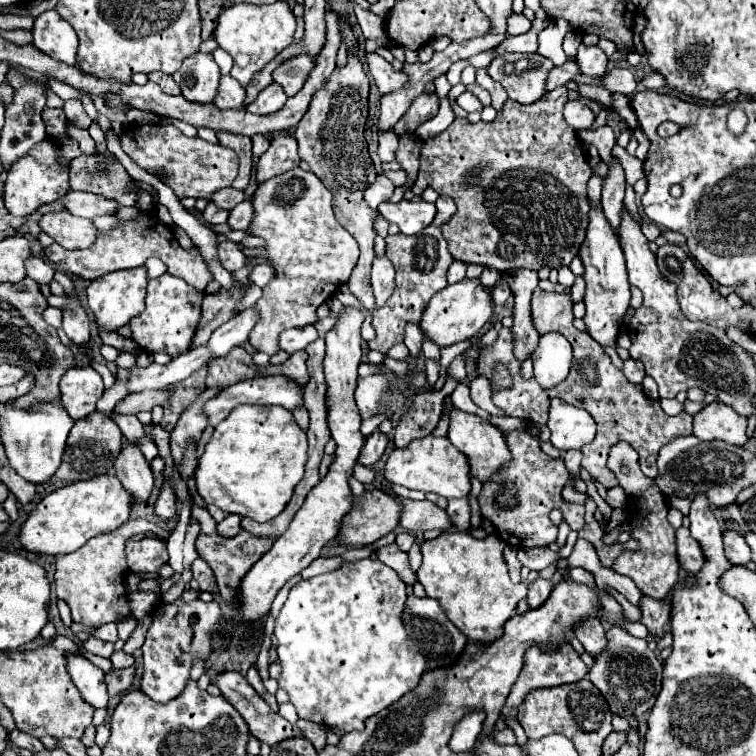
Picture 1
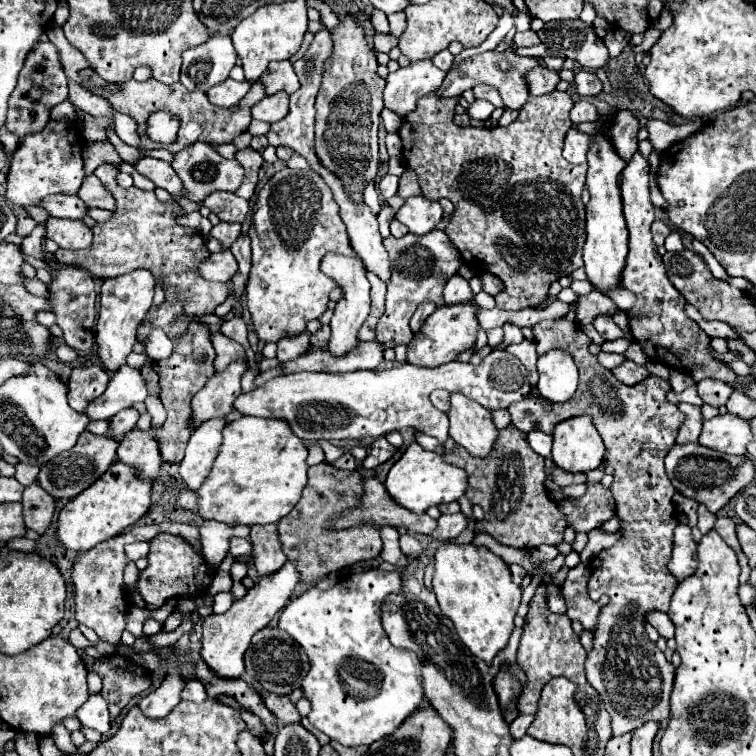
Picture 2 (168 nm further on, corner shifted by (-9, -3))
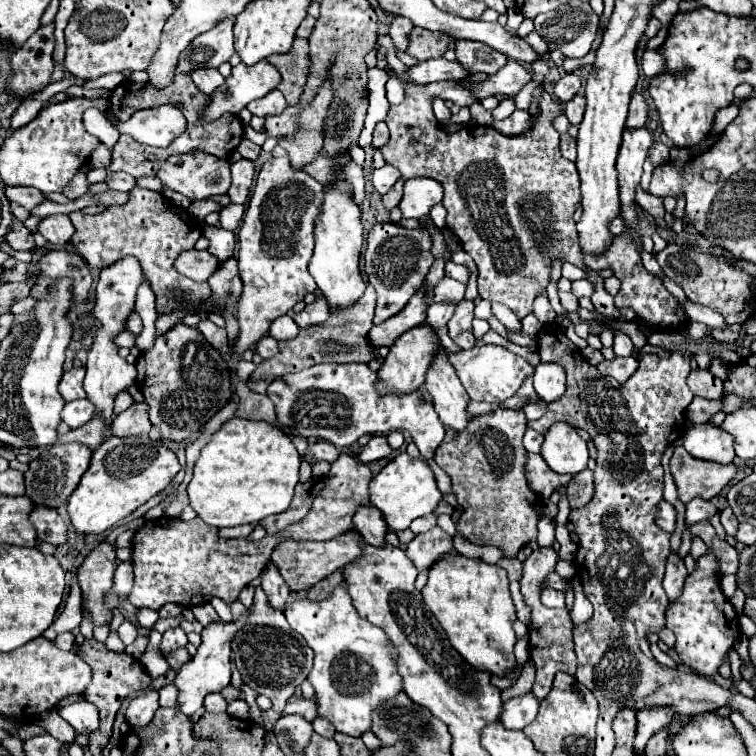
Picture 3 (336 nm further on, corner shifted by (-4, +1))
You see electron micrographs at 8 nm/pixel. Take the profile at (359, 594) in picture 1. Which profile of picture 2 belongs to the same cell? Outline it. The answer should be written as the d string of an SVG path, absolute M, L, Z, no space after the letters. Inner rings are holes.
M376 568L352 574L330 590L306 590L286 604L278 620L278 626L290 632L310 658L310 672L302 680L304 696L312 702L308 720L344 746L370 746L392 734L424 700L418 656L392 646L380 624L378 608L388 594L400 592L400 584L400 572ZM352 678L374 680L374 694L370 698L352 694L348 686Z

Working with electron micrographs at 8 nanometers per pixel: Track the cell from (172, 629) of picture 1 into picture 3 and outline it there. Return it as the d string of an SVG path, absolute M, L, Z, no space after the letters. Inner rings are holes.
M147 690L143 692L141 696L133 698L127 712L125 712L125 718L127 718L127 724L131 726L147 726L155 712L159 708L159 692L157 690Z

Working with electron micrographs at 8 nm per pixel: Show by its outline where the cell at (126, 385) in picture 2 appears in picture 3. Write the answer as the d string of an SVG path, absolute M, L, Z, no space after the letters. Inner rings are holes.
M87 398L67 402L63 408L63 422L69 424L71 428L79 428L87 424L87 420L91 420L93 416L95 416L95 404L91 404Z

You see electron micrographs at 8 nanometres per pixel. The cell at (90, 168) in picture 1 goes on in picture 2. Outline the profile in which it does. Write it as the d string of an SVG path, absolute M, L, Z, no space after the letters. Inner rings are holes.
M94 174L84 178L84 184L78 190L78 198L84 200L84 204L88 204L88 206L106 208L106 210L114 210L116 208L116 202L114 202L112 194L100 184L100 180Z

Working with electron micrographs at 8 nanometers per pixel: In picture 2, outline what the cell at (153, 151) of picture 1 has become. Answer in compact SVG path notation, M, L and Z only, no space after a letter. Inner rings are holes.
M196 142L174 154L172 168L182 180L186 198L192 202L202 202L212 192L236 192L244 180L244 168L236 160L222 158L210 144L204 142Z

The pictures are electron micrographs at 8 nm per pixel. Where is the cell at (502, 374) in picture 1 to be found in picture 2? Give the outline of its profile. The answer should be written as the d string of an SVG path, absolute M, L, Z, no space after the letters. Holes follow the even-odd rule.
M494 348L478 366L452 360L438 368L402 364L390 370L284 374L268 380L248 394L240 394L234 402L234 408L248 416L282 418L302 440L364 440L378 438L402 428L414 428L434 436L438 440L438 448L434 452L442 454L448 440L448 416L436 410L430 402L430 394L438 388L462 392L464 396L478 400L488 410L508 408L512 402L518 402L530 394L524 364L510 352Z

